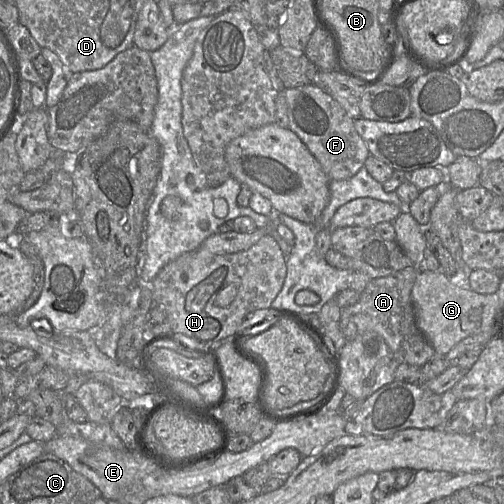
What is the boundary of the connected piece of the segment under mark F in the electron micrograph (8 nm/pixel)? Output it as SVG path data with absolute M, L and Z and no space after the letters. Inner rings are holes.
M312 83L286 88L284 96L288 128L306 145L329 180L345 180L354 176L370 155L364 140L354 128L354 119L331 96Z

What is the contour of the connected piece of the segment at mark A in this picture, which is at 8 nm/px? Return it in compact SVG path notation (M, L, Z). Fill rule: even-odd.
M410 266L389 276L371 279L357 303L341 308L340 328L346 340L353 340L366 331L374 331L384 338L399 363L422 367L435 357L440 357L416 323L411 293L418 273L416 266Z

